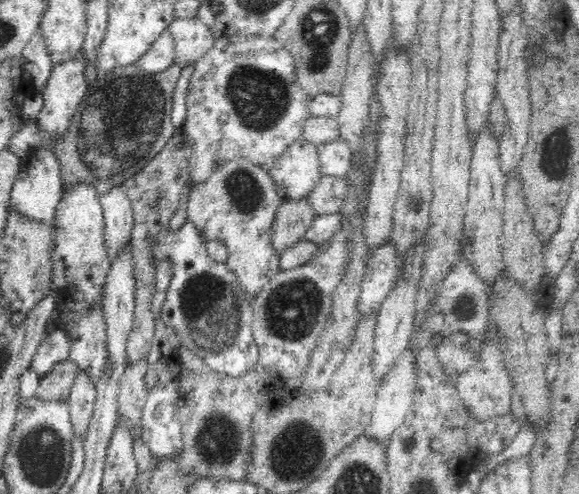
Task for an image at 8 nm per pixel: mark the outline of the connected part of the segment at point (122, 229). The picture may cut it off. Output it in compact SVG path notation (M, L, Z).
M125 184L110 188L101 198L105 220L104 242L108 247L110 264L117 254L130 245L131 232L135 223L134 213L127 196Z

